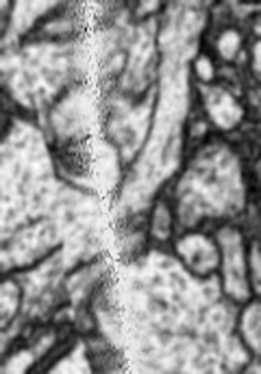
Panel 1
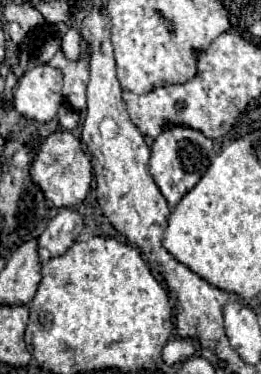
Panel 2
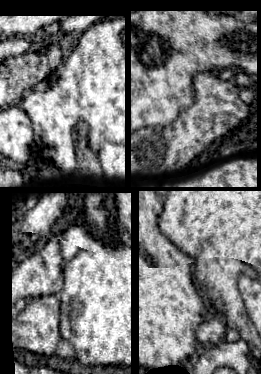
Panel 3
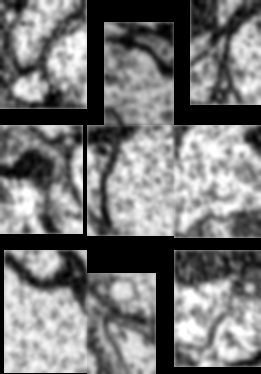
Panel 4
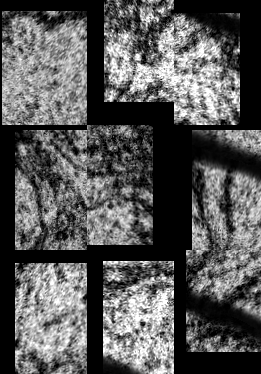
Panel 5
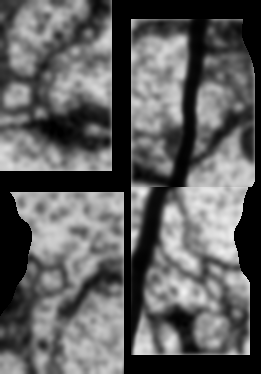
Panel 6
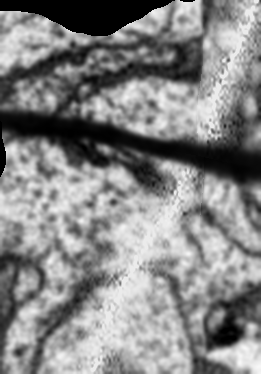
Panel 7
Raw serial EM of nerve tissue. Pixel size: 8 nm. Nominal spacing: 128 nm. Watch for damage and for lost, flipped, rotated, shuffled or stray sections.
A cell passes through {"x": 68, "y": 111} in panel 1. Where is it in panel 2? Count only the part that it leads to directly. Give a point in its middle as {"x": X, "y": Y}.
{"x": 180, "y": 157}

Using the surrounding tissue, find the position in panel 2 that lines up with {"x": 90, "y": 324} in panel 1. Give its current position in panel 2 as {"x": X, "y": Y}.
{"x": 165, "y": 329}

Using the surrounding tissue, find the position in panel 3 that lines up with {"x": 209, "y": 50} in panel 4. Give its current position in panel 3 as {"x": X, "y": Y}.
{"x": 45, "y": 293}

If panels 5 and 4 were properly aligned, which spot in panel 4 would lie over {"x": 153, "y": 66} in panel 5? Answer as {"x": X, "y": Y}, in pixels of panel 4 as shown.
{"x": 235, "y": 81}

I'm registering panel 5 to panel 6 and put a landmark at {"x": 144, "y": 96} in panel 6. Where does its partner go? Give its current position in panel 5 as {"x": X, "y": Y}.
{"x": 139, "y": 356}

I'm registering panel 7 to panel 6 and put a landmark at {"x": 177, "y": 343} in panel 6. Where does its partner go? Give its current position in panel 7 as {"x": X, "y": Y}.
{"x": 215, "y": 305}

